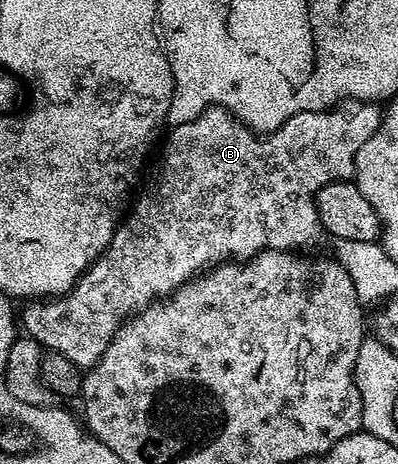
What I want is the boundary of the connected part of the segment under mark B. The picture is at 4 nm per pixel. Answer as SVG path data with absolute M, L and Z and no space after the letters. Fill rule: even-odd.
M347 101L342 105L336 105L326 111L302 111L287 118L276 131L269 131L266 134L256 133L251 128L246 127L234 118L229 111L222 109L208 109L193 121L188 123L176 123L170 128L167 135L167 144L163 147L163 156L159 159L159 168L155 171L155 176L151 179L151 184L147 187L147 192L134 200L133 206L126 212L125 218L115 229L115 236L111 239L111 246L103 252L102 256L95 260L93 266L80 278L79 282L71 288L69 294L62 301L32 302L23 311L23 323L27 326L26 334L30 338L36 339L40 347L51 353L58 353L69 357L75 366L80 369L90 369L95 362L105 353L107 342L114 337L117 328L120 326L121 318L119 314L123 311L123 303L146 304L154 295L167 297L176 289L183 286L193 276L202 272L204 268L212 262L214 255L227 255L223 257L234 257L236 260L244 260L246 257L258 255L260 251L268 249L273 251L286 251L288 249L303 249L321 235L319 226L319 214L315 212L314 194L326 183L338 183L347 181L355 173L355 155L359 152L361 145L365 143L372 131L379 126L381 118L380 108L375 108L376 104L371 101ZM71 322L79 323L76 327L71 327Z

